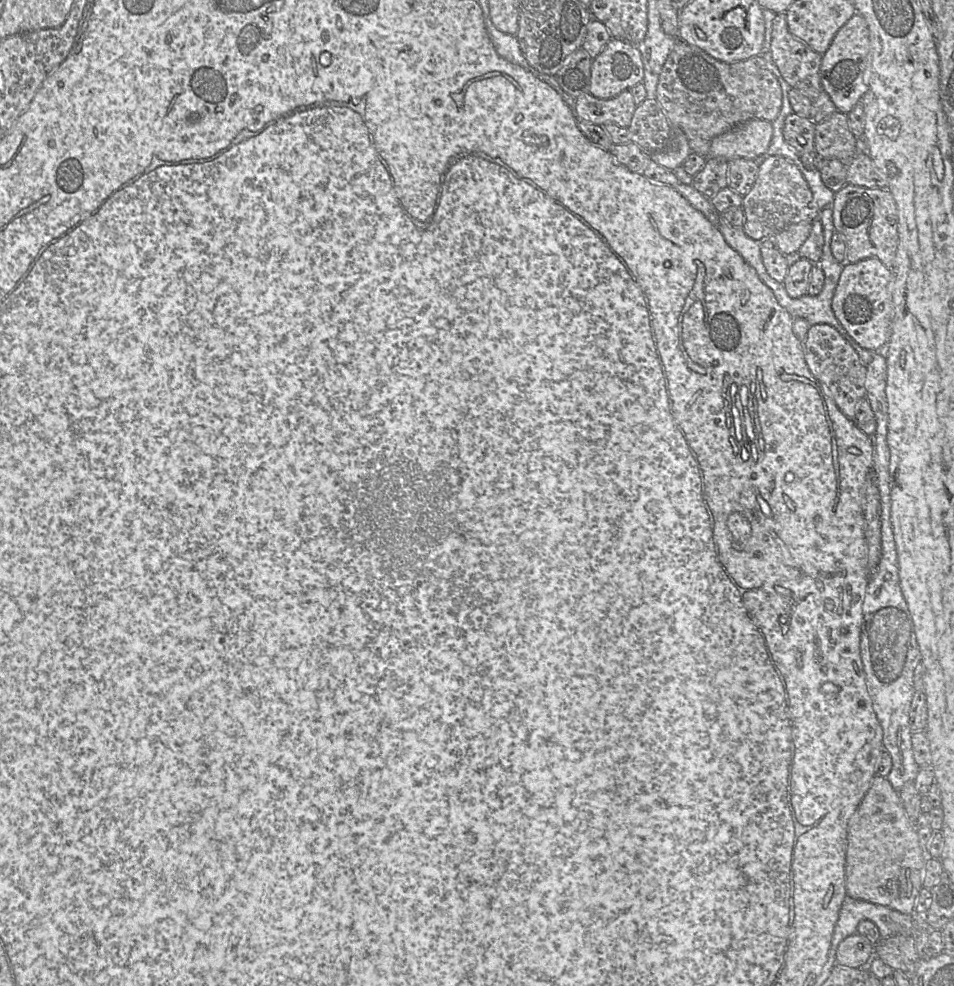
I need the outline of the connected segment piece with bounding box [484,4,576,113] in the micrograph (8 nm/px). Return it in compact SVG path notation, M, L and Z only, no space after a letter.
M489 4L488 13L486 13L486 16L484 17L484 28L495 52L500 57L514 65L522 67L538 79L551 86L574 113L576 98L573 98L571 95L563 91L554 76L541 73L528 63L526 57L521 51L517 37L504 33L493 25L489 15Z

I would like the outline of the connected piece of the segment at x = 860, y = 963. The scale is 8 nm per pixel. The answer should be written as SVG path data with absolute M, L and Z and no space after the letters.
M860 934L843 939L836 949L836 964L850 968L867 968L875 956L875 945Z

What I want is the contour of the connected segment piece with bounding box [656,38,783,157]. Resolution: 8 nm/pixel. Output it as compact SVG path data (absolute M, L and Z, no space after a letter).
M677 38L659 76L656 100L673 129L681 130L686 136L691 153L709 157L712 140L735 126L751 119L775 120L782 108L783 91L775 75L766 67L762 55L746 60L726 63Z

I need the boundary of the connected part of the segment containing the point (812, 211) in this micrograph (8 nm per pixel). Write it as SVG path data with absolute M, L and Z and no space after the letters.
M769 156L761 164L751 191L743 196L744 232L756 241L773 237L787 226L819 218L812 191L801 171L788 159Z

